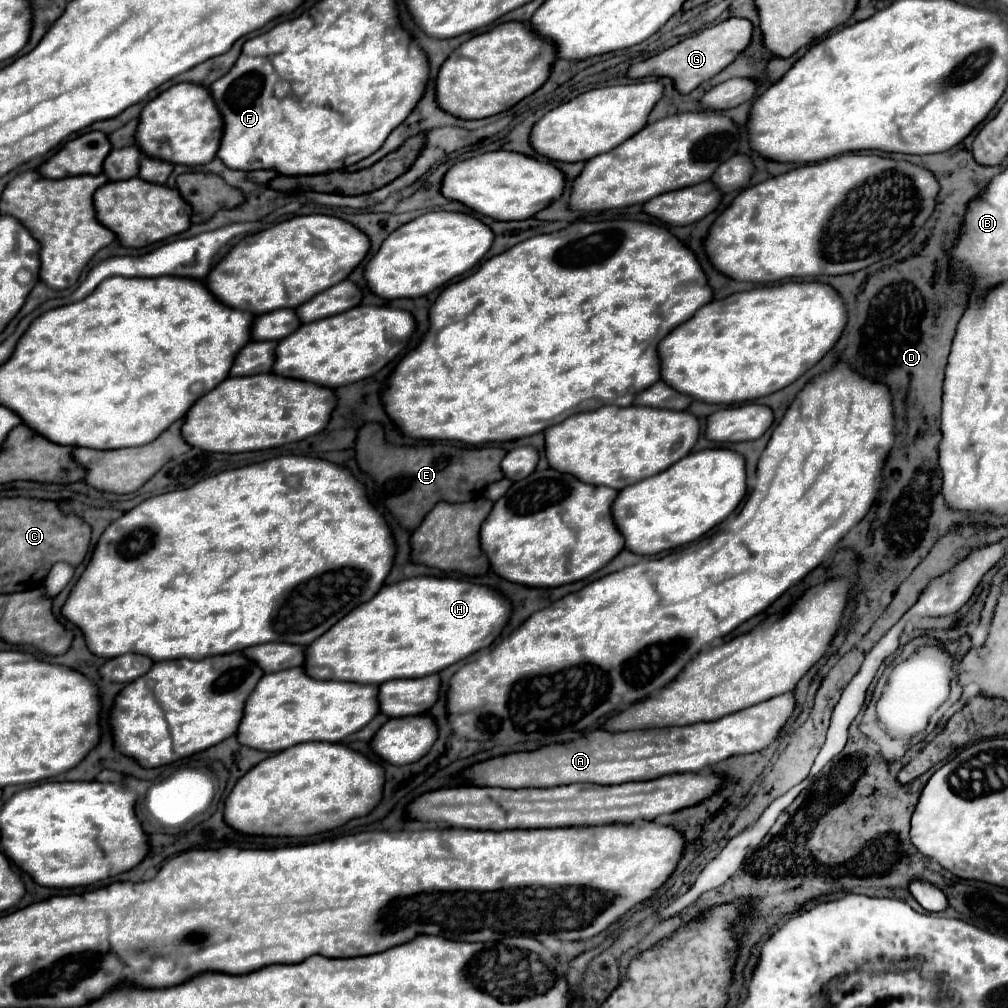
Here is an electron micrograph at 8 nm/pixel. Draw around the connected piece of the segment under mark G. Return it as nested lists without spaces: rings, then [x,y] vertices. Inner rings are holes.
[[[728,18],[726,22],[722,22],[718,26],[706,28],[700,34],[684,38],[676,46],[672,46],[672,48],[668,48],[668,50],[664,50],[664,52],[660,52],[656,56],[630,66],[626,74],[630,78],[642,78],[642,76],[650,76],[650,74],[666,76],[666,78],[672,78],[674,88],[680,94],[688,94],[698,84],[702,84],[704,80],[712,78],[722,68],[726,68],[730,62],[734,62],[736,56],[750,44],[750,38],[752,38],[752,24],[748,20],[744,20],[744,18]]]

